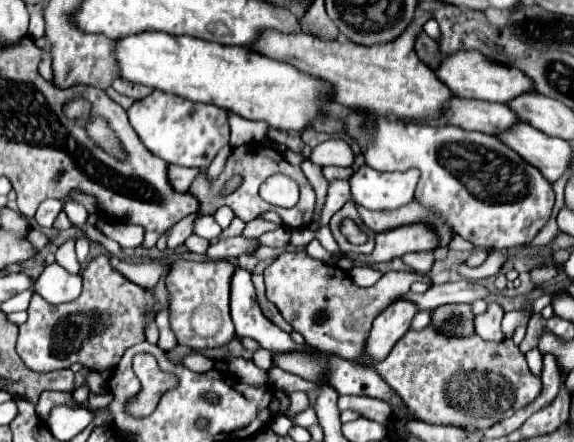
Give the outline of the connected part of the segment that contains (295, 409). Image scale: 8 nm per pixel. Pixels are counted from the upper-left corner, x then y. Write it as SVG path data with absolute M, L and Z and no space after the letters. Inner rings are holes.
M291 392L291 394L289 394L289 408L287 408L285 416L287 416L289 420L293 420L295 414L307 410L309 406L311 406L311 404L309 404L309 398L307 398L305 392Z

